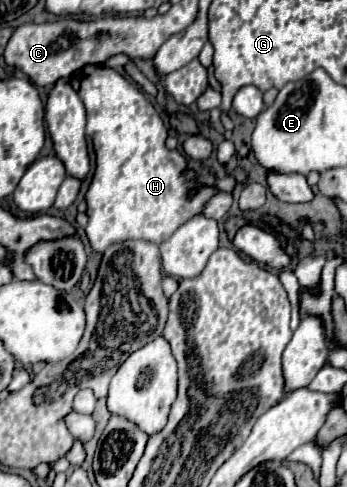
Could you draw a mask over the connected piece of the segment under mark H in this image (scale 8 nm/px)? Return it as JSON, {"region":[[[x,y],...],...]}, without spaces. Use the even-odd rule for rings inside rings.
{"region":[[[90,64],[78,72],[78,96],[86,106],[86,134],[90,134],[96,148],[96,172],[86,192],[88,202],[88,226],[86,236],[96,252],[104,252],[108,246],[124,240],[146,240],[162,244],[168,240],[186,220],[200,214],[204,202],[216,192],[214,188],[200,186],[194,172],[186,168],[186,160],[180,152],[166,148],[166,128],[154,106],[146,96],[132,86],[122,74],[104,66]],[[194,186],[198,194],[188,198],[188,188]]]}

